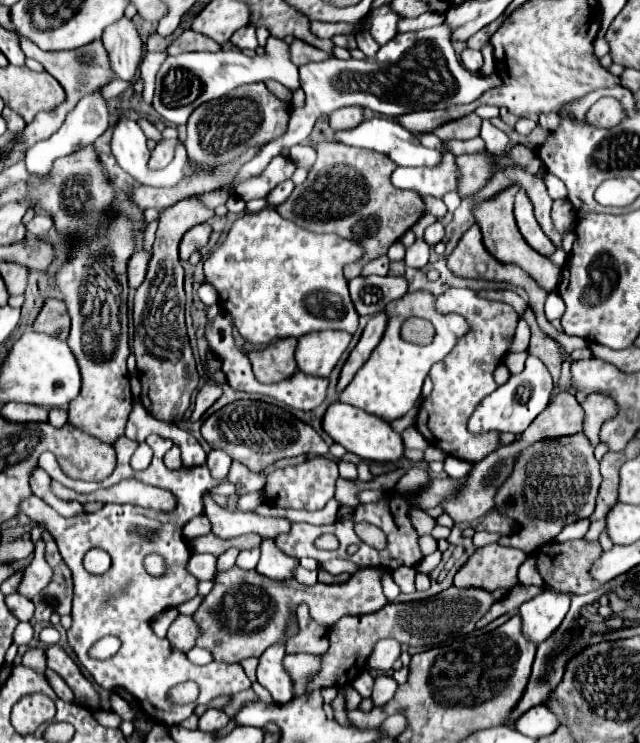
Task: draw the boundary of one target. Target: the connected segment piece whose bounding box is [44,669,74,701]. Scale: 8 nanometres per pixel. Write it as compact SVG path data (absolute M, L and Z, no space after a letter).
M46 669L46 671L44 671L44 675L46 675L48 683L52 685L54 693L56 693L60 699L64 699L64 701L72 701L72 699L74 699L74 697L72 697L72 691L70 691L70 687L66 685L66 681L64 681L62 677L58 677L58 675L56 675L56 673L52 673L50 669Z

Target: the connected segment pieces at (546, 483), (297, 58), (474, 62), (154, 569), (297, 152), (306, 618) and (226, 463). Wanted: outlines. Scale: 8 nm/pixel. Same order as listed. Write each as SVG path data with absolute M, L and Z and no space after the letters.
M584 433L540 439L526 447L516 457L510 477L496 491L496 509L514 519L518 529L512 535L500 537L498 545L532 553L540 545L552 541L568 523L592 515L600 483L602 475L594 457L594 447Z
M294 39L294 43L290 45L290 55L292 55L292 63L298 67L304 63L310 63L310 61L324 61L330 57L326 51L312 47L300 39Z
M464 49L462 51L462 65L468 69L468 71L480 71L484 59L482 59L482 53L476 51L476 49Z
M148 555L144 559L144 565L146 565L148 573L152 573L152 575L162 575L164 573L164 561L158 555Z
M294 145L290 147L290 159L304 169L312 167L312 161L316 159L316 151L310 145Z
M301 604L296 610L299 623L298 635L286 643L286 653L312 653L322 655L328 651L328 631L322 629L309 615L306 604Z
M210 451L208 459L206 459L206 465L214 479L224 479L228 475L230 463L232 463L232 459L228 455L224 455L222 451Z

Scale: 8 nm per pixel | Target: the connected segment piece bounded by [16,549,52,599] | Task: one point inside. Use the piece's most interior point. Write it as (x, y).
(37, 575)

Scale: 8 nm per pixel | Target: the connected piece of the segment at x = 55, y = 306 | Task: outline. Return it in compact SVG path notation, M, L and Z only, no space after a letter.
M46 299L32 329L38 333L48 333L52 337L66 341L68 333L70 333L70 317L68 317L64 301Z

